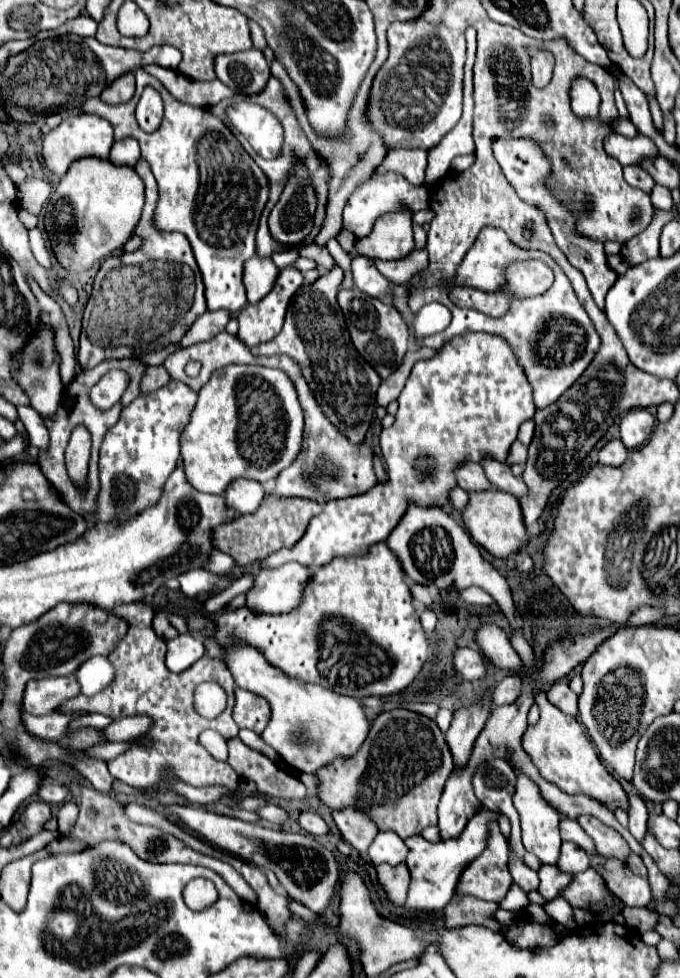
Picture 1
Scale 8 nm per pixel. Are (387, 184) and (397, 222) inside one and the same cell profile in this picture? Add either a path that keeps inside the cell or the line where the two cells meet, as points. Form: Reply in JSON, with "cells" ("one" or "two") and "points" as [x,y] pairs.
{"cells":"two","points":[[357,238],[370,235],[376,221],[384,215],[408,212],[412,217]]}

